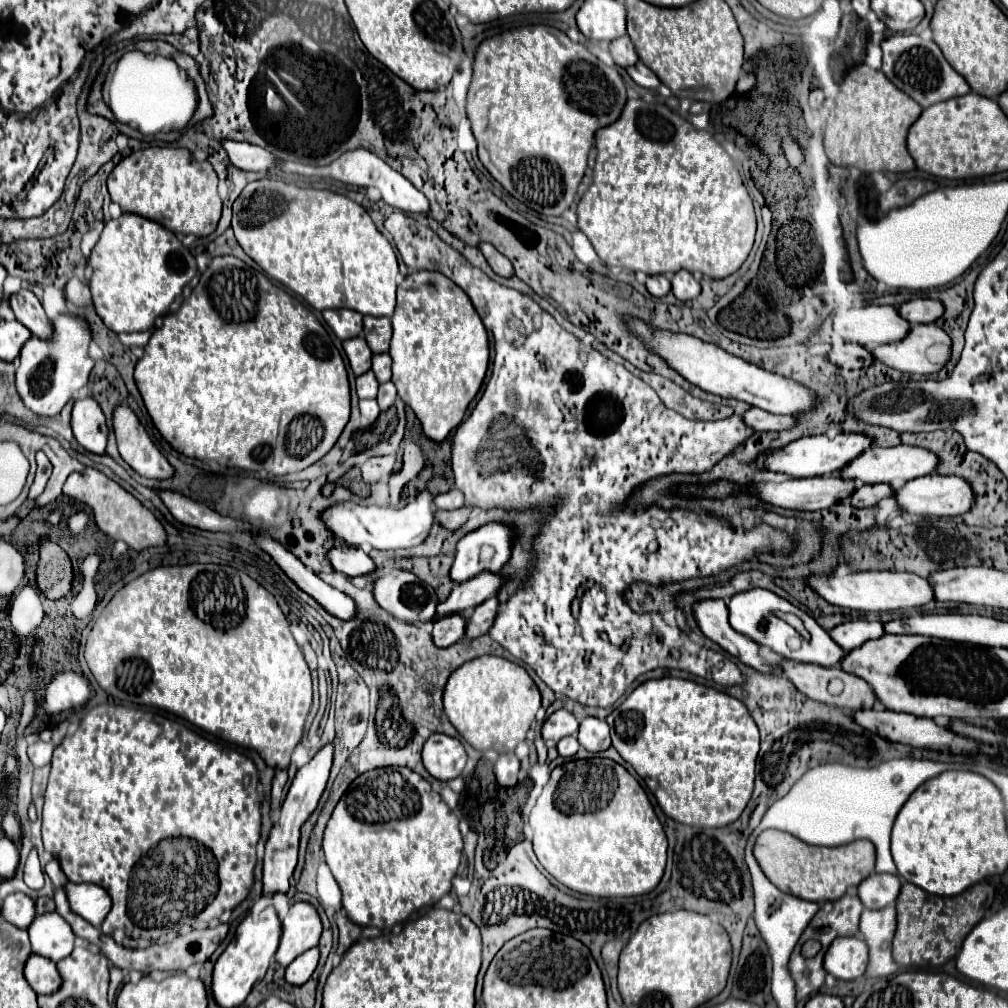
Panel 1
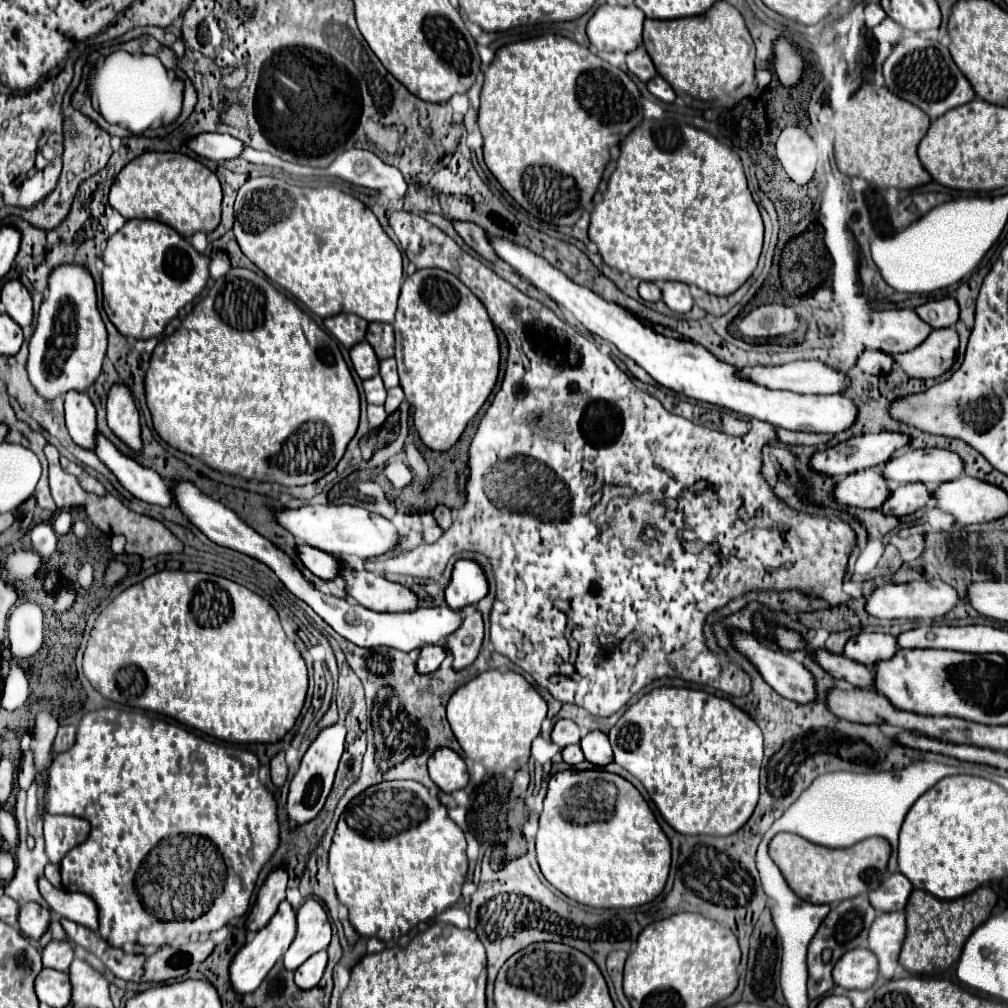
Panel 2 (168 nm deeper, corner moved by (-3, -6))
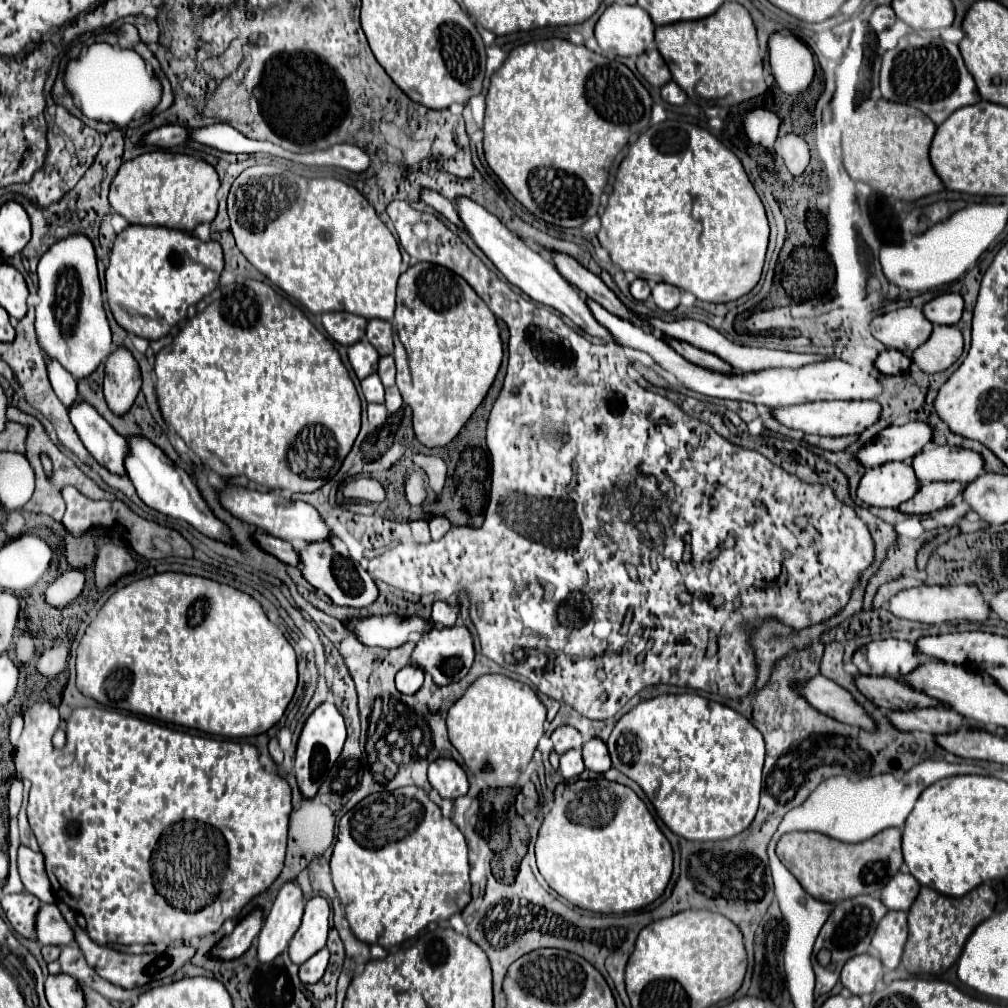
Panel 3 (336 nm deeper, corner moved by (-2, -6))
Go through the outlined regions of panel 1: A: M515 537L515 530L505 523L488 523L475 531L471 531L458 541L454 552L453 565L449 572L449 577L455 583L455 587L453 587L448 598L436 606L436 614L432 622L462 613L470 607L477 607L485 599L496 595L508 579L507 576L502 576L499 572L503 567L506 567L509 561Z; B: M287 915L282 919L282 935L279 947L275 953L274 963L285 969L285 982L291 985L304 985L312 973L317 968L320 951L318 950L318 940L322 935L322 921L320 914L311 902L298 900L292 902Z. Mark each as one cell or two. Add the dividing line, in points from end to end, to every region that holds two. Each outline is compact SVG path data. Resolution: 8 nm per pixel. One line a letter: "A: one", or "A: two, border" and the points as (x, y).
A: two, border (498, 572), (484, 571), (464, 582), (455, 584)
B: two, border (316, 947), (313, 946), (305, 950), (287, 968)

